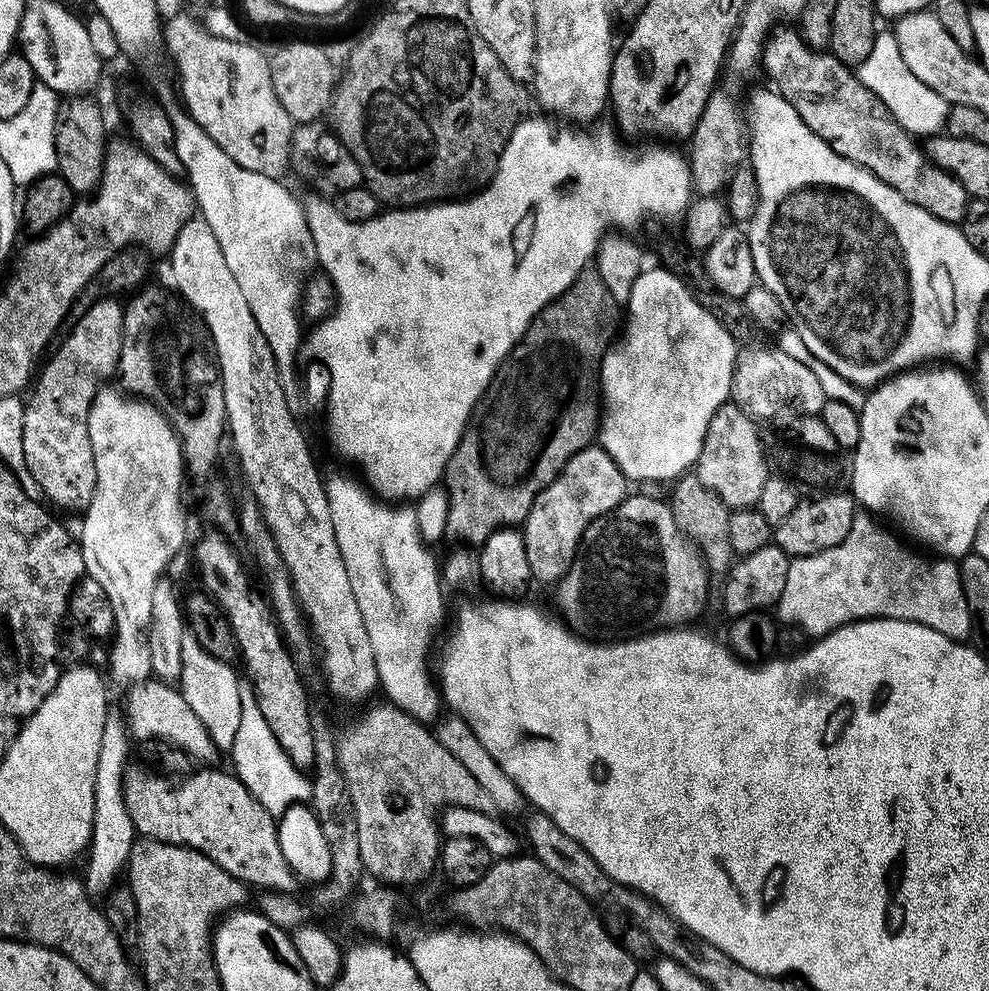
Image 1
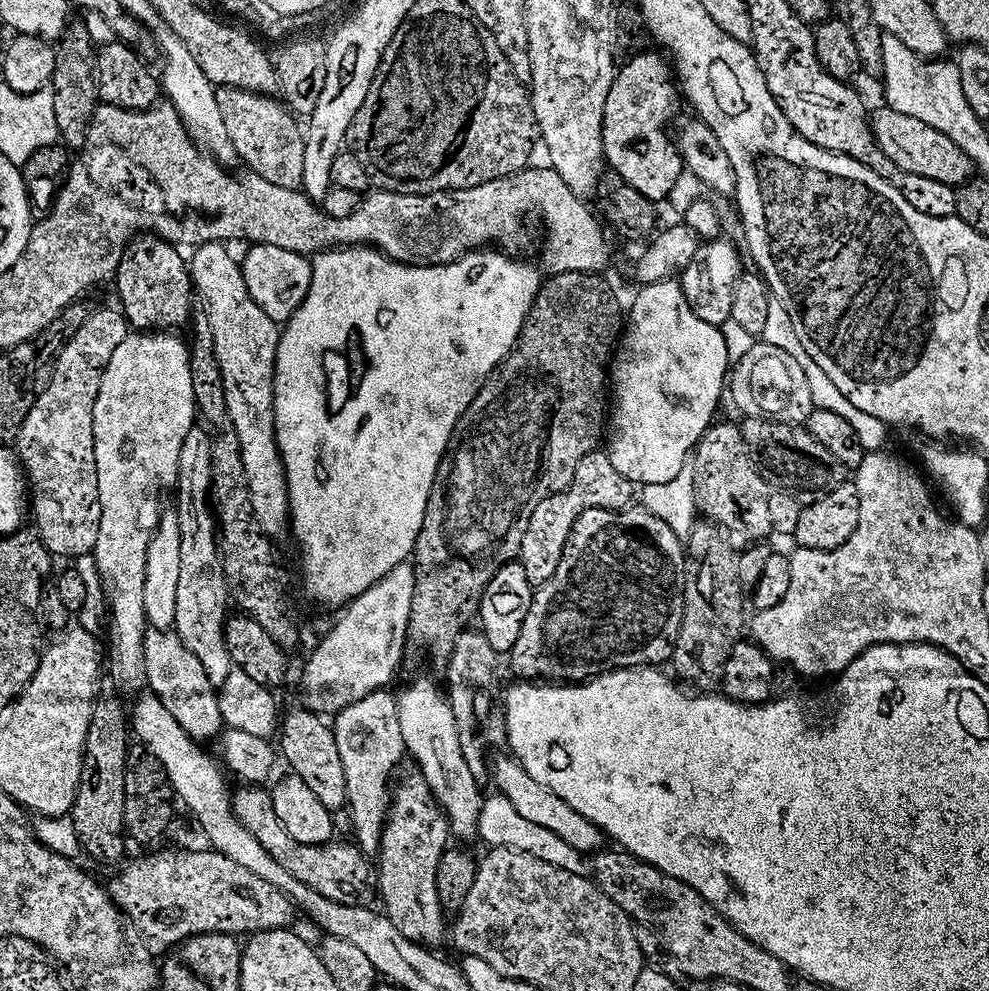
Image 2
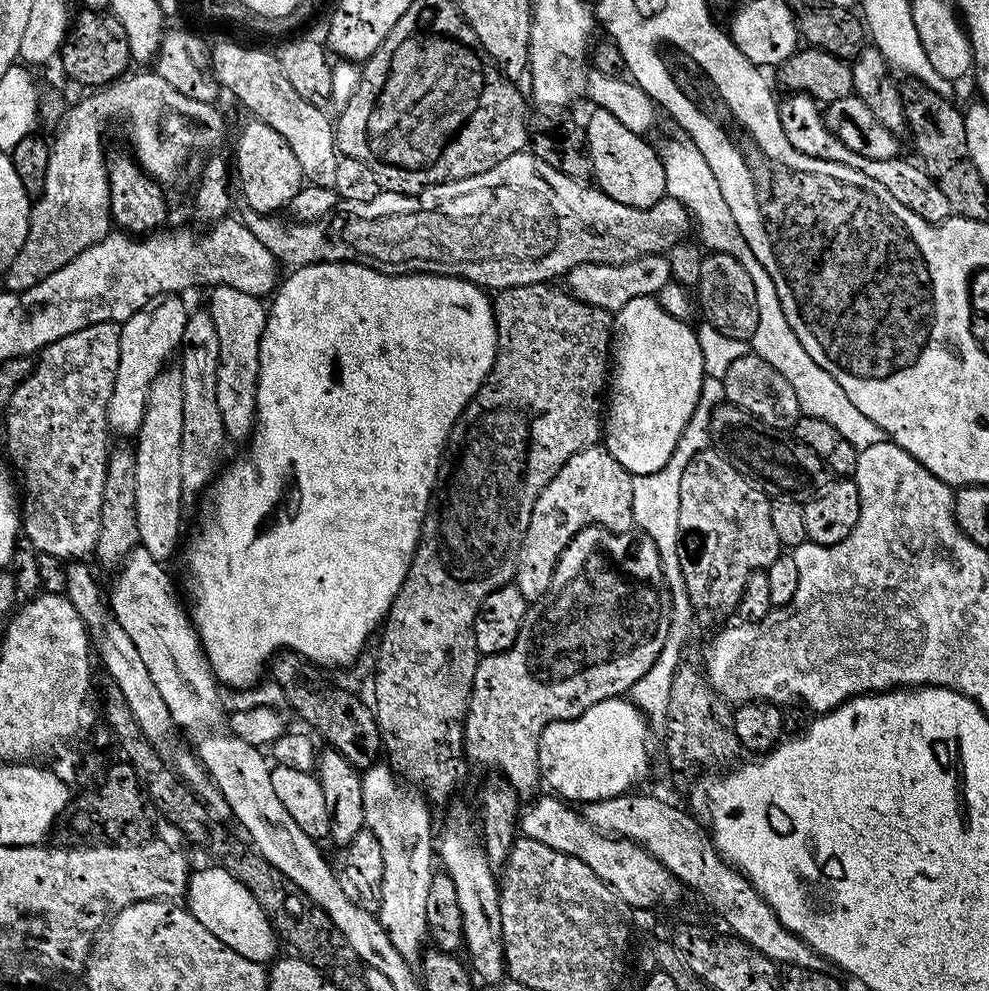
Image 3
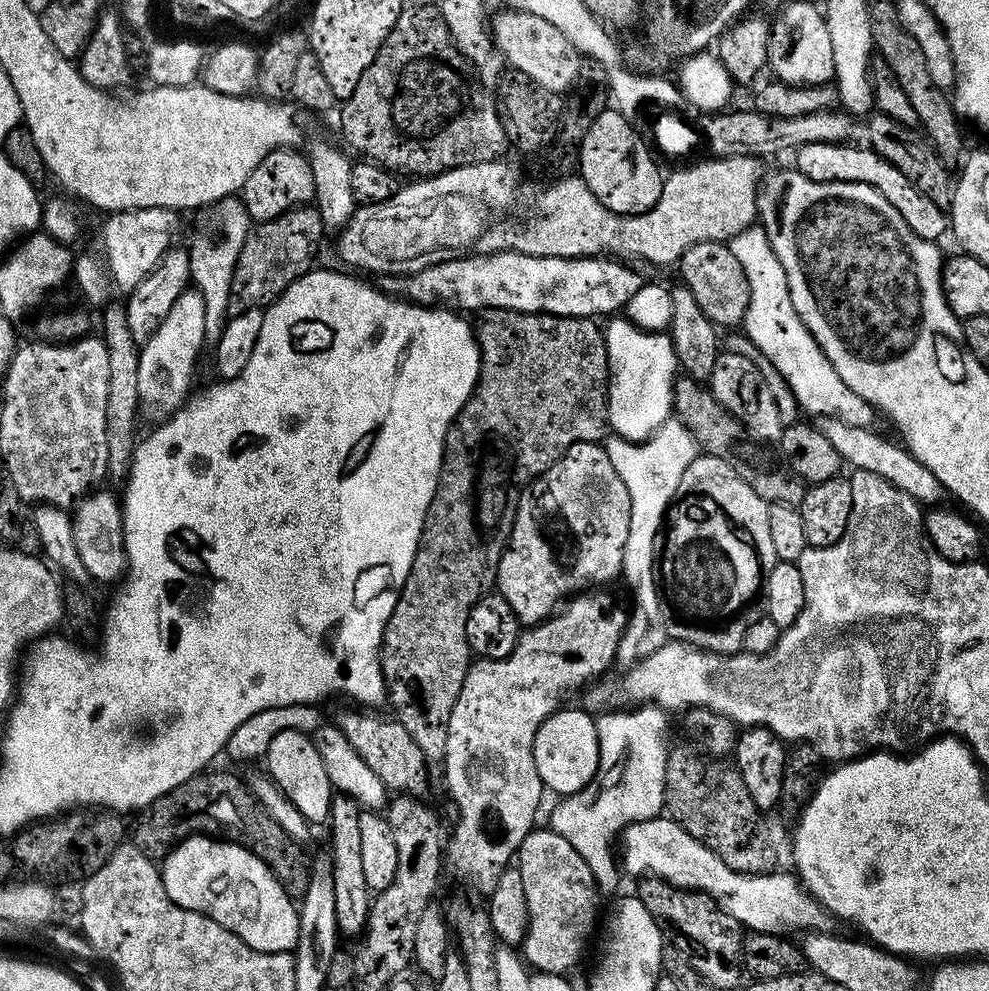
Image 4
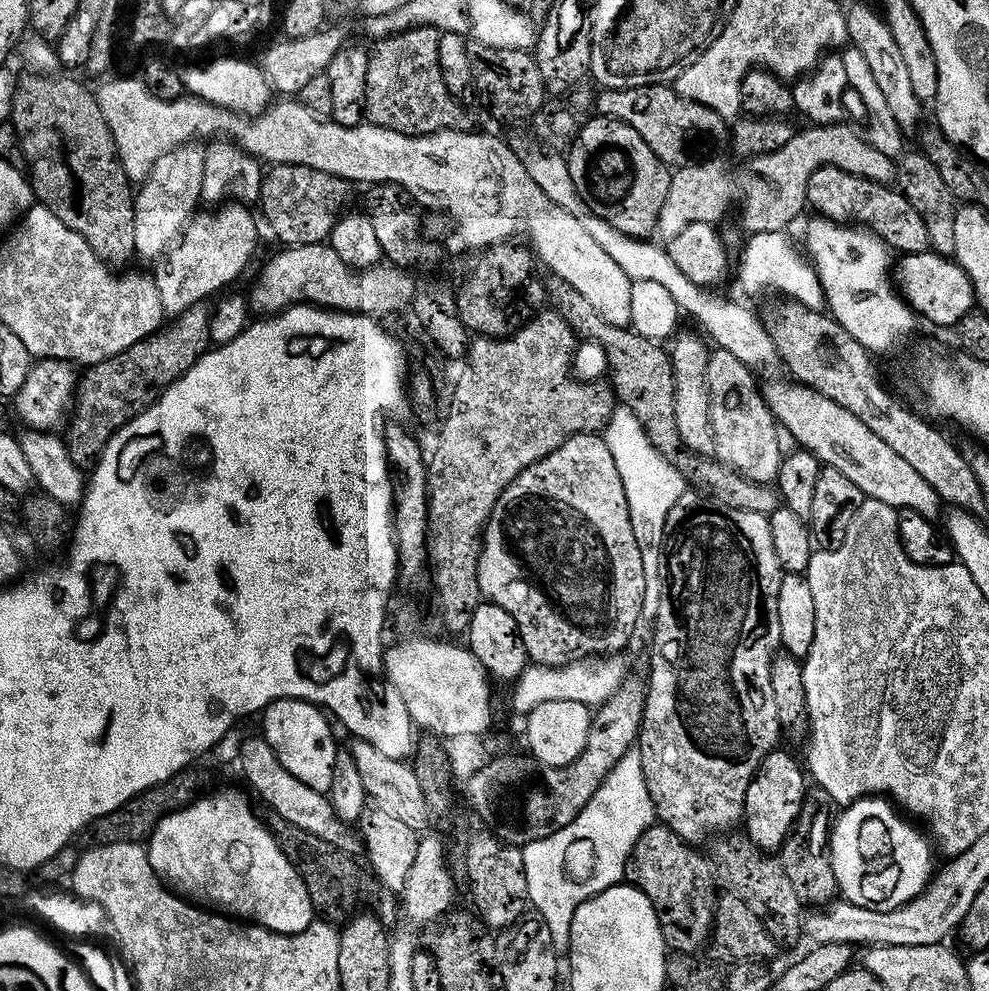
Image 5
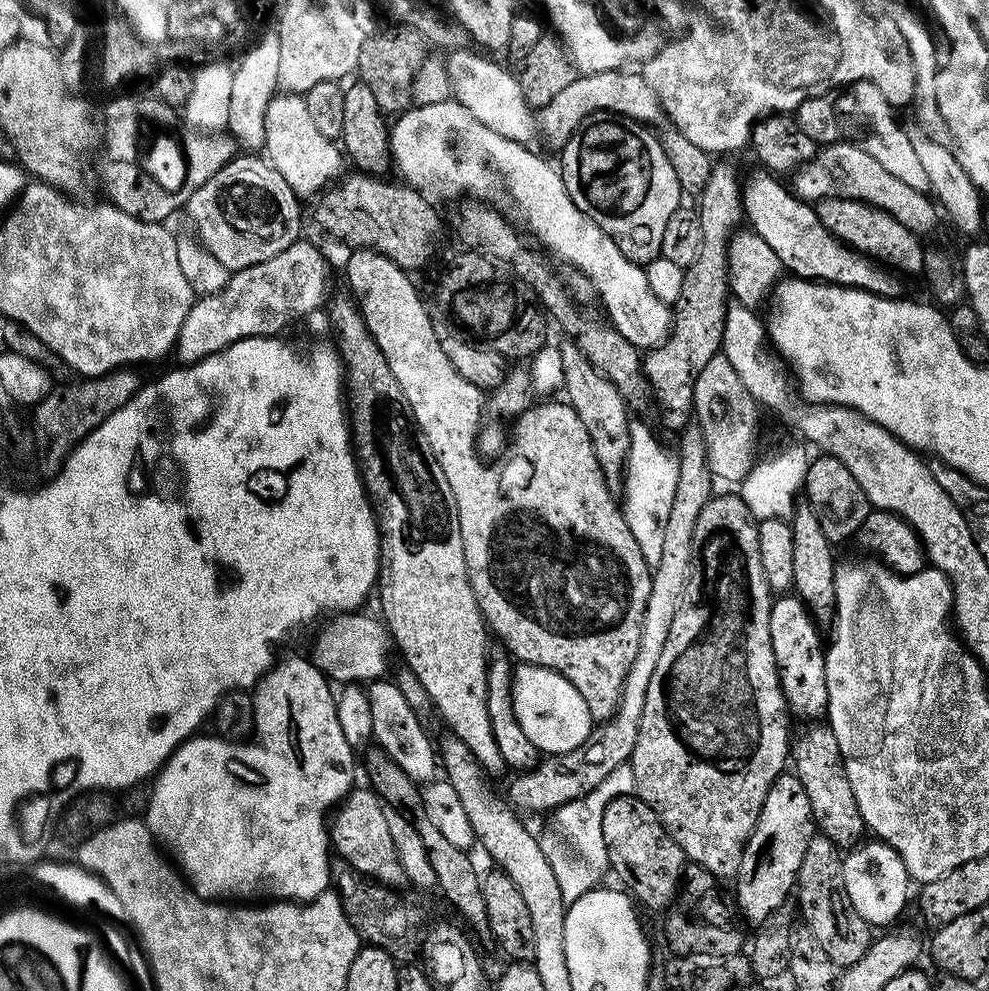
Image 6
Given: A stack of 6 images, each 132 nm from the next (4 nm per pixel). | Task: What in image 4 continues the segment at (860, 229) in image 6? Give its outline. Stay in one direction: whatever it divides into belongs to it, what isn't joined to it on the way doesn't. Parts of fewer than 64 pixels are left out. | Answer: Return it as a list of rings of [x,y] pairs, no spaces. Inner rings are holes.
[[[847,143],[842,144],[804,144],[795,149],[795,171],[802,173],[806,178],[814,182],[862,182],[866,186],[874,186],[906,218],[906,226],[918,234],[918,238],[926,238],[933,242],[940,242],[944,232],[949,231],[949,213],[945,209],[935,205],[922,192],[916,189],[906,178],[898,166],[894,166],[886,158],[880,157],[871,147],[848,148]]]

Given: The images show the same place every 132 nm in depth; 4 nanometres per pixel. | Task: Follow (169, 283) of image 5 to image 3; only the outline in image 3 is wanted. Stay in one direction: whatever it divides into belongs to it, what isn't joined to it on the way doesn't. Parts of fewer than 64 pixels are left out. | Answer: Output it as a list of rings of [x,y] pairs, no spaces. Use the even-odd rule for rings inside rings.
[[[176,366],[165,367],[164,371],[158,374],[158,378],[154,378],[140,429],[134,437],[135,509],[140,535],[139,547],[150,550],[152,557],[161,562],[167,561],[167,556],[175,550],[176,542],[180,538],[180,515],[184,512],[186,499],[182,486],[182,380],[180,369]]]

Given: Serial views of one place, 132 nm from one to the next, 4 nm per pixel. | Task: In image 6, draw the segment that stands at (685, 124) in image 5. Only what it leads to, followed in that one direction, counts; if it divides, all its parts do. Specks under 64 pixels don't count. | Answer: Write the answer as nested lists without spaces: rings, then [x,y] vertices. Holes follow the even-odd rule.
[[[617,70],[599,72],[589,76],[577,75],[570,86],[560,89],[558,98],[544,108],[539,109],[539,135],[550,147],[563,150],[572,137],[589,123],[590,118],[597,114],[615,114],[638,121],[645,126],[655,125],[655,120],[662,116],[662,105],[654,86],[639,71]]]

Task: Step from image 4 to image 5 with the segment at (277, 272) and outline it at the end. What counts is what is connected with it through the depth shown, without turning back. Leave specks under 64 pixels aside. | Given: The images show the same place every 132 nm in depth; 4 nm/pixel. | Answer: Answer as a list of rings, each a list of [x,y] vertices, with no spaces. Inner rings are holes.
[[[204,302],[195,304],[171,317],[170,322],[145,340],[134,342],[134,346],[114,354],[114,358],[106,358],[83,369],[77,379],[76,395],[66,420],[68,433],[62,436],[70,458],[80,469],[91,469],[109,438],[143,408],[149,408],[177,378],[194,366],[194,362],[198,362],[198,358],[209,351],[211,321],[212,308]]]

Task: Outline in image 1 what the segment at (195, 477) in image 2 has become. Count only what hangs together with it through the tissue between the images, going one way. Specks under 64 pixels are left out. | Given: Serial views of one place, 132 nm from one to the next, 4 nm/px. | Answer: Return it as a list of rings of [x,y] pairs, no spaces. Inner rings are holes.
[[[185,634],[182,638],[182,670],[178,687],[186,698],[190,710],[194,710],[198,718],[202,718],[202,724],[206,726],[217,749],[222,752],[231,751],[239,722],[242,719],[242,705],[239,698],[242,680],[241,677],[240,679],[236,677],[236,672],[232,667],[229,661],[219,660],[206,654],[198,638],[191,634]]]

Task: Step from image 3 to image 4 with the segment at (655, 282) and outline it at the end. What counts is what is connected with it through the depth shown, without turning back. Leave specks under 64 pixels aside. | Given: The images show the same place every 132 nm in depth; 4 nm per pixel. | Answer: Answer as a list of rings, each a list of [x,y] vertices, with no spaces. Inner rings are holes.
[[[511,250],[476,253],[452,261],[432,262],[406,280],[388,276],[382,286],[389,293],[405,296],[411,303],[430,306],[439,302],[460,312],[505,308],[601,318],[627,309],[630,298],[646,282],[645,277],[618,261],[616,258],[531,256]]]

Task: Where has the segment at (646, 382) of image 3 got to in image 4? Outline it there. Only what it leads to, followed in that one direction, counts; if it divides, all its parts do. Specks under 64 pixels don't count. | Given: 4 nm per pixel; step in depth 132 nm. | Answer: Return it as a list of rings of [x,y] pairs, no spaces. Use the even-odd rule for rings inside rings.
[[[611,317],[604,328],[608,360],[608,422],[611,431],[624,440],[640,443],[648,439],[665,423],[673,411],[673,390],[679,364],[671,337],[664,332],[647,332],[627,317]]]

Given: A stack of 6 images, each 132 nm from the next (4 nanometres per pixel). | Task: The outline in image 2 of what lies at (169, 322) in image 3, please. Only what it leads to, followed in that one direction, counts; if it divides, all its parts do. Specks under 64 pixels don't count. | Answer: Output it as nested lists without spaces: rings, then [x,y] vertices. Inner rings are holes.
[[[132,330],[118,347],[114,354],[110,354],[110,362],[102,370],[102,378],[98,386],[98,398],[94,398],[94,414],[92,415],[92,433],[94,434],[94,462],[98,466],[98,502],[100,503],[100,525],[98,526],[98,538],[94,549],[96,556],[96,568],[100,571],[102,579],[108,583],[108,604],[112,607],[112,621],[108,624],[108,634],[112,642],[112,667],[111,671],[121,685],[132,684],[138,681],[144,674],[144,633],[146,631],[146,619],[144,616],[144,603],[142,602],[142,586],[146,574],[146,546],[150,544],[150,538],[154,534],[156,524],[160,521],[164,488],[171,489],[176,483],[176,467],[178,466],[178,454],[182,450],[182,442],[186,434],[197,423],[197,406],[194,396],[194,385],[191,382],[191,370],[189,360],[189,345],[179,340],[172,330]]]

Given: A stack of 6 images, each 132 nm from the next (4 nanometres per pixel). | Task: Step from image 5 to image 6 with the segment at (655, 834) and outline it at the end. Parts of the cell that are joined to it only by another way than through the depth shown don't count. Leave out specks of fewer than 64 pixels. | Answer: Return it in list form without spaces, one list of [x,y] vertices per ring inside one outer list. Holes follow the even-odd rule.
[[[635,794],[619,796],[614,802],[610,802],[610,806],[606,806],[602,816],[602,838],[606,842],[608,868],[625,884],[621,885],[627,889],[633,901],[640,906],[645,904],[652,912],[663,913],[671,908],[676,893],[680,891],[680,882],[684,878],[686,857],[678,842],[674,842],[674,838],[670,838],[670,834],[664,829],[664,823],[660,821],[655,810]]]

